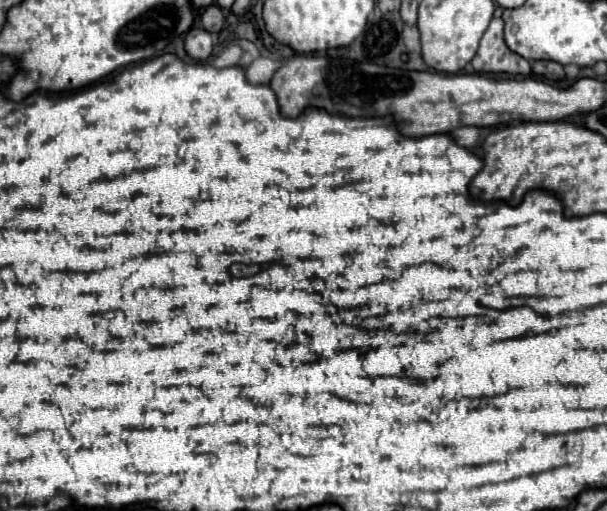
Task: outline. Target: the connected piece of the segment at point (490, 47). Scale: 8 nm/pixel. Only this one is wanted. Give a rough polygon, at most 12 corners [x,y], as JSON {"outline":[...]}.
{"outline":[[493,19],[471,61],[477,73],[531,75],[531,61]]}

